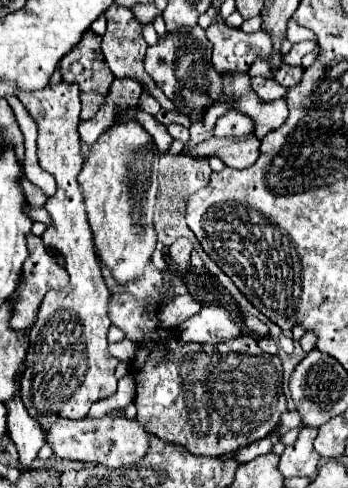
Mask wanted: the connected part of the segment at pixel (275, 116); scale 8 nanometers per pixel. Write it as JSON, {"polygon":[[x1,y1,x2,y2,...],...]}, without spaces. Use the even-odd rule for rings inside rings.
{"polygon":[[220,75,222,77,222,97,216,103,228,103,232,109,248,115,254,121,254,133,262,139,268,131,278,129,286,117,288,107,284,99,262,101,250,87,250,75]]}

